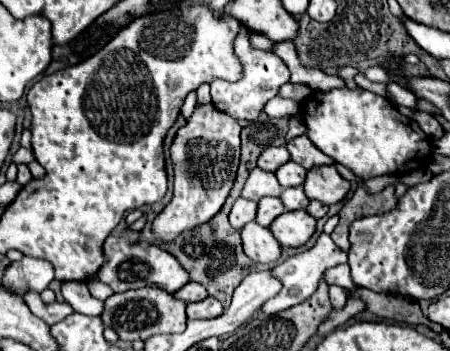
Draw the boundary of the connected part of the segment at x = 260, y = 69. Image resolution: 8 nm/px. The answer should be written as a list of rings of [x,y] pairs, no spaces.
[[[242,30],[236,40],[234,40],[234,54],[242,64],[242,78],[236,82],[228,82],[228,80],[212,80],[212,104],[226,112],[228,116],[236,118],[236,120],[250,120],[254,122],[258,118],[258,114],[262,112],[264,104],[274,98],[278,94],[278,88],[282,84],[286,84],[290,80],[290,72],[288,66],[284,64],[282,58],[278,58],[272,52],[258,50],[251,47],[248,42],[248,32],[250,30]]]

